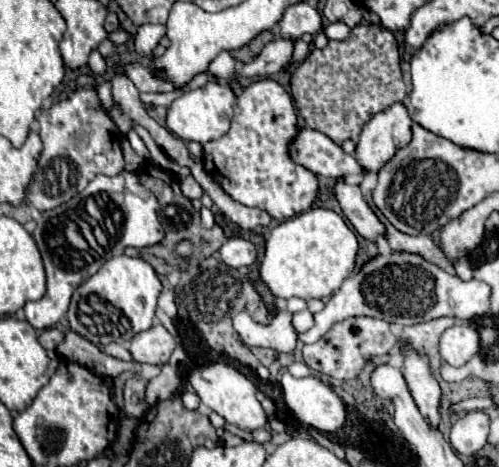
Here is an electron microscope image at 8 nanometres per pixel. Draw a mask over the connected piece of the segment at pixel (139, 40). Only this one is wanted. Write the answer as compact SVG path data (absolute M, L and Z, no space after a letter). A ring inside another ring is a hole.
M143 24L143 26L139 26L139 30L135 34L137 52L147 56L159 44L159 40L163 36L165 36L165 26L161 26L161 24Z

